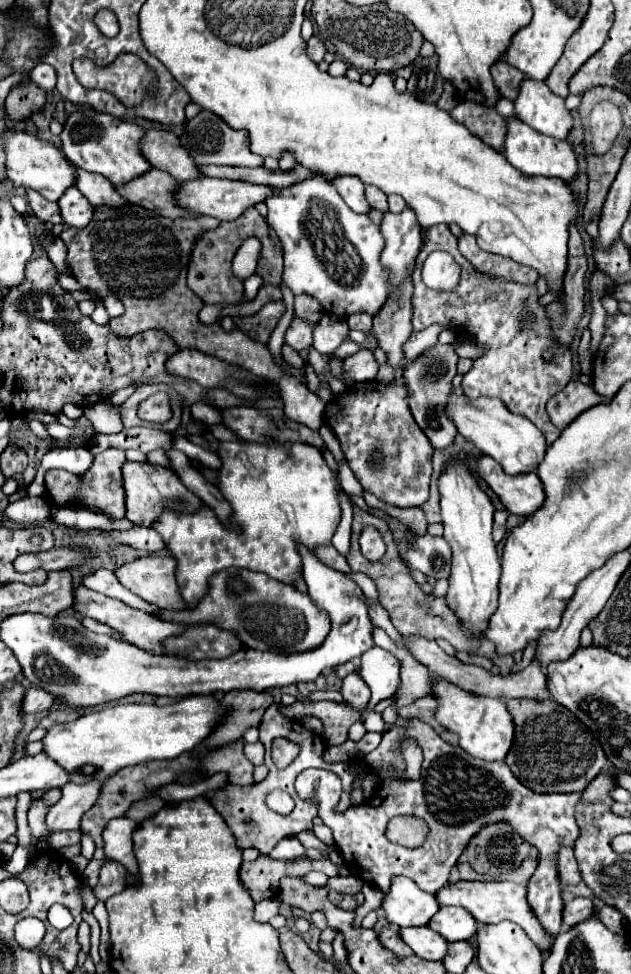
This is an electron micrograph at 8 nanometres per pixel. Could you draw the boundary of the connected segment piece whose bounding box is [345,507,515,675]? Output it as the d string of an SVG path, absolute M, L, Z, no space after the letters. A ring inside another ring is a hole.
M353 507L353 533L351 533L351 549L349 553L345 555L349 567L353 571L359 571L359 573L365 573L367 577L373 579L375 587L377 587L377 593L379 593L379 601L381 605L389 611L391 615L391 623L395 625L395 629L401 633L401 635L421 635L421 637L429 637L429 639L447 639L455 649L465 649L469 653L475 653L475 655L485 655L489 657L497 667L501 667L501 673L507 675L511 673L511 667L515 665L513 657L511 655L499 655L497 649L495 649L495 643L485 639L485 641L479 641L479 639L467 639L461 629L457 627L457 619L453 619L451 611L445 607L445 599L439 597L431 597L431 595L425 595L419 585L413 581L413 577L409 575L405 563L401 563L401 555L399 555L399 549L397 549L397 543L393 541L393 533L391 529L387 527L387 523L383 519L377 519L373 515L369 515L367 511L359 509L359 507ZM363 527L375 527L383 533L383 539L387 543L387 553L381 561L369 561L361 555L359 551L359 535L361 535L361 529Z

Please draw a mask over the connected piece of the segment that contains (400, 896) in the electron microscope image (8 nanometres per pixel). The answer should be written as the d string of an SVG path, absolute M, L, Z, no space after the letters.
M397 877L389 895L383 897L381 909L391 925L397 927L425 927L439 911L437 897L421 891L411 879Z

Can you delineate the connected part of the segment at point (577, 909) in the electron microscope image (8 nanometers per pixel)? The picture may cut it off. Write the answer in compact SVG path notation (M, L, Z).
M575 897L573 901L565 903L565 929L571 929L587 919L593 917L593 913L597 911L595 901L593 899L583 899L583 897Z

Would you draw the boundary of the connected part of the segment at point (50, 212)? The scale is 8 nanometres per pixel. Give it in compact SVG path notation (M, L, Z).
M27 189L27 199L29 199L31 209L33 209L33 213L35 213L37 219L41 219L43 223L45 221L51 221L51 223L57 223L57 225L65 225L57 203L47 201L45 197L37 195L37 191L33 191L33 189Z

